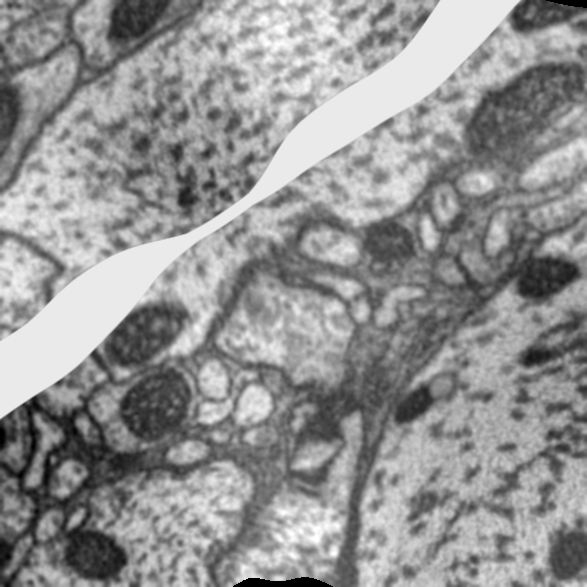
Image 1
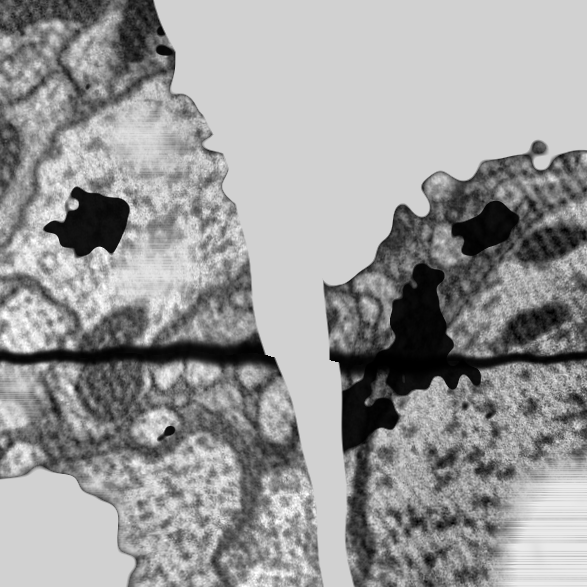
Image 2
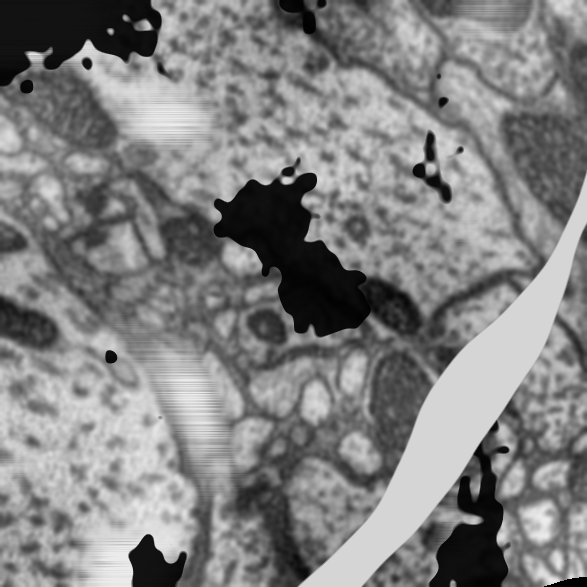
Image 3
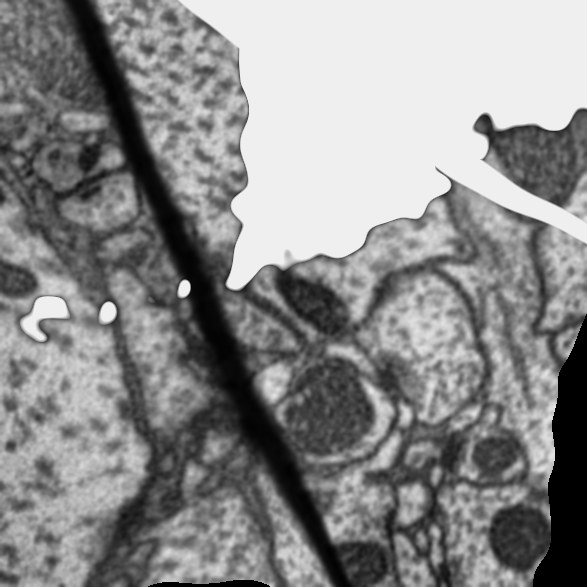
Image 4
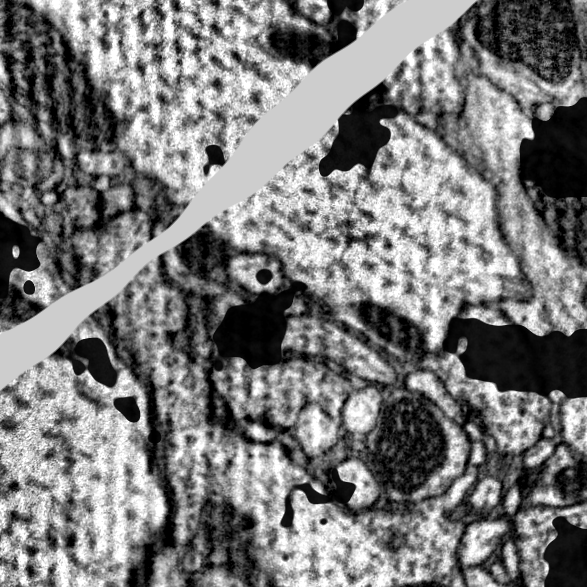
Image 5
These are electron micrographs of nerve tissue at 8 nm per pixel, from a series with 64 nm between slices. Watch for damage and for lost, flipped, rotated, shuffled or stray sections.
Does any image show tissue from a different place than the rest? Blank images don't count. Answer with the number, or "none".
none

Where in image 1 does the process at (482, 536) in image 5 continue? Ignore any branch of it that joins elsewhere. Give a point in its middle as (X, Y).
(64, 481)

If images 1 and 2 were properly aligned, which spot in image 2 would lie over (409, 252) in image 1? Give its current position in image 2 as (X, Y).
(410, 229)

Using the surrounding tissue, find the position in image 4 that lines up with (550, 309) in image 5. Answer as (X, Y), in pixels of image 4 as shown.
(485, 259)

